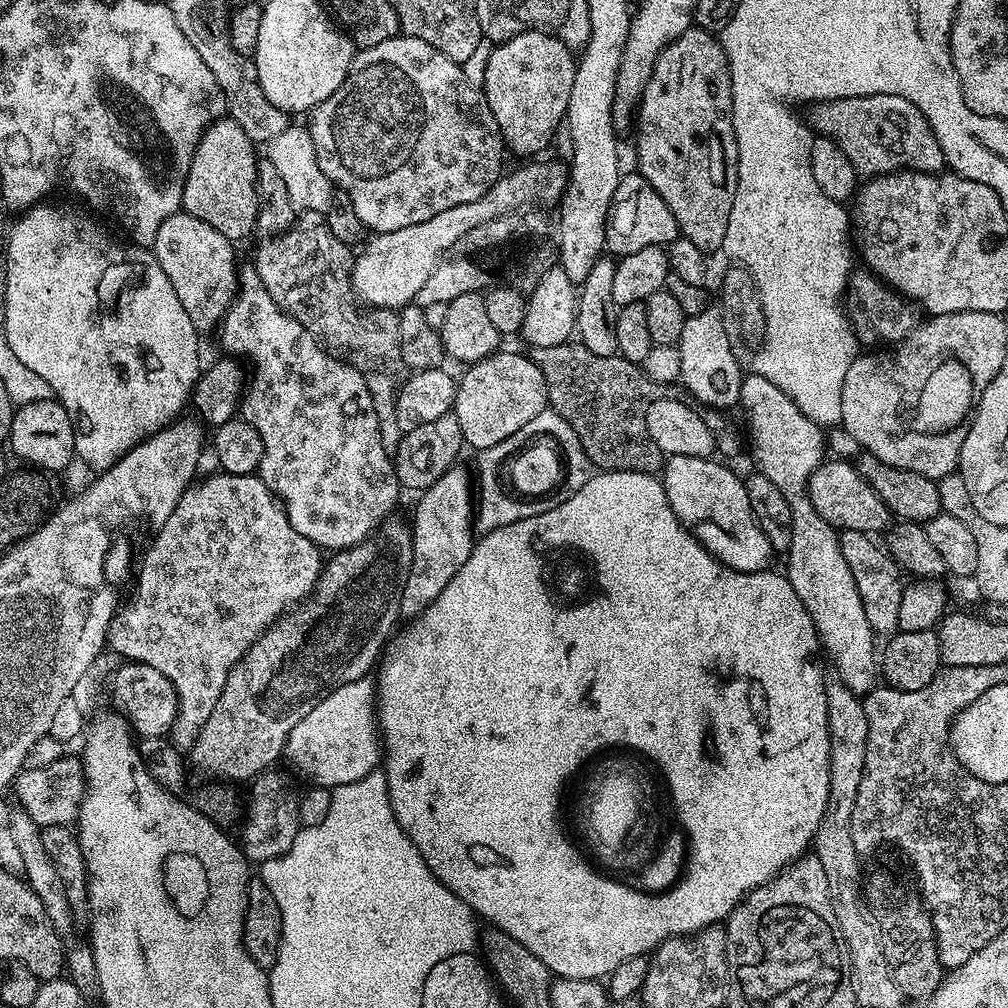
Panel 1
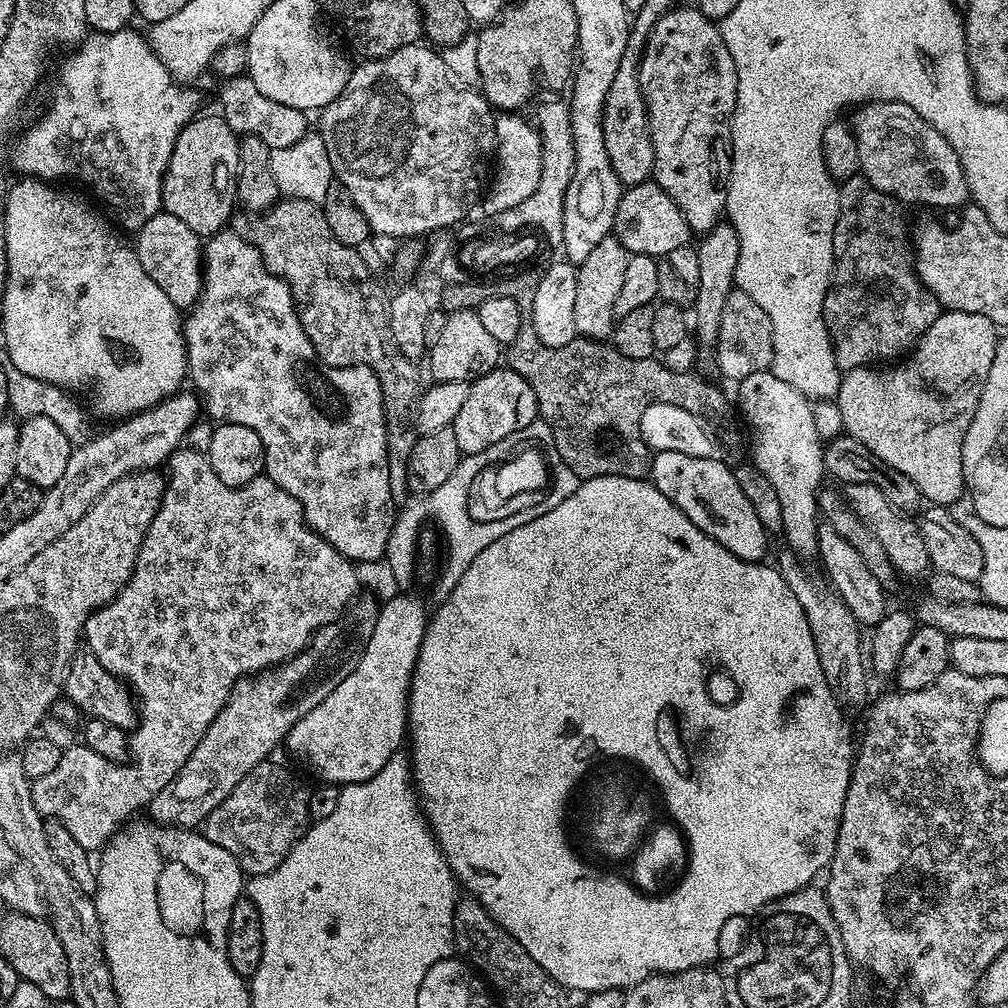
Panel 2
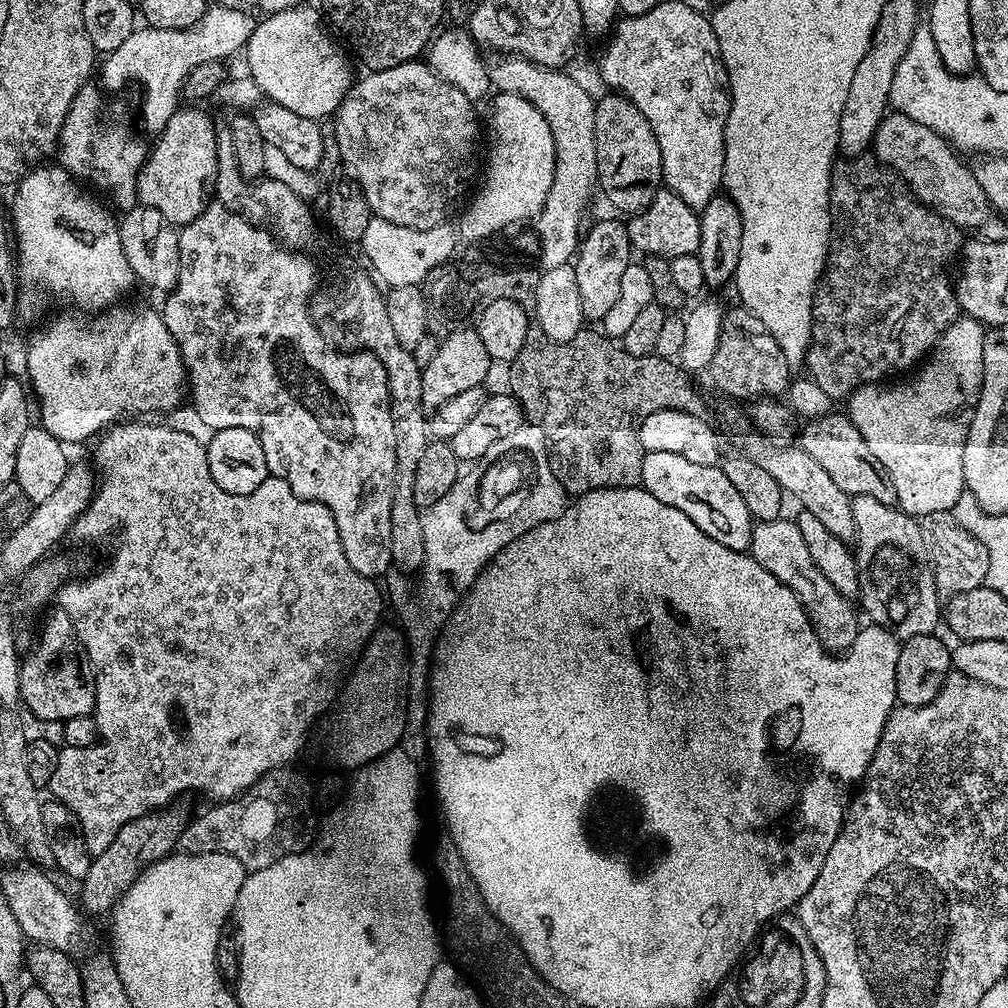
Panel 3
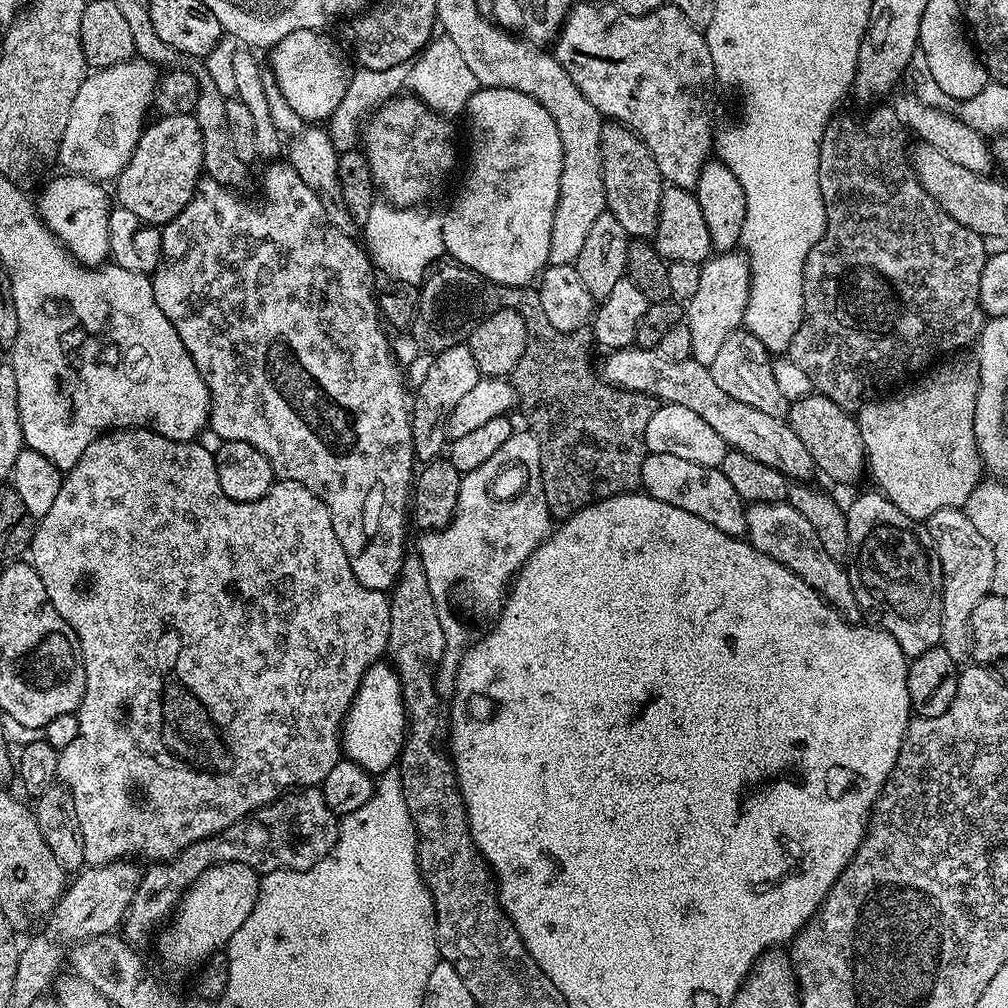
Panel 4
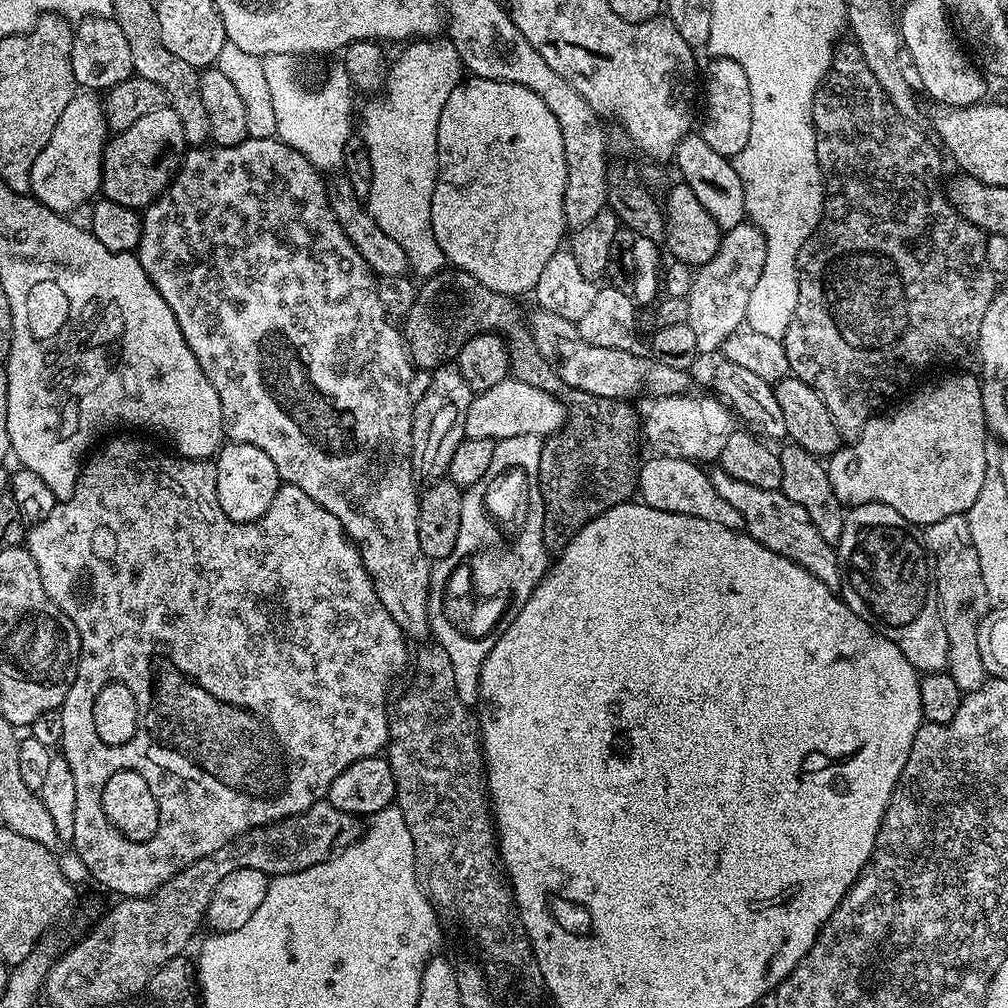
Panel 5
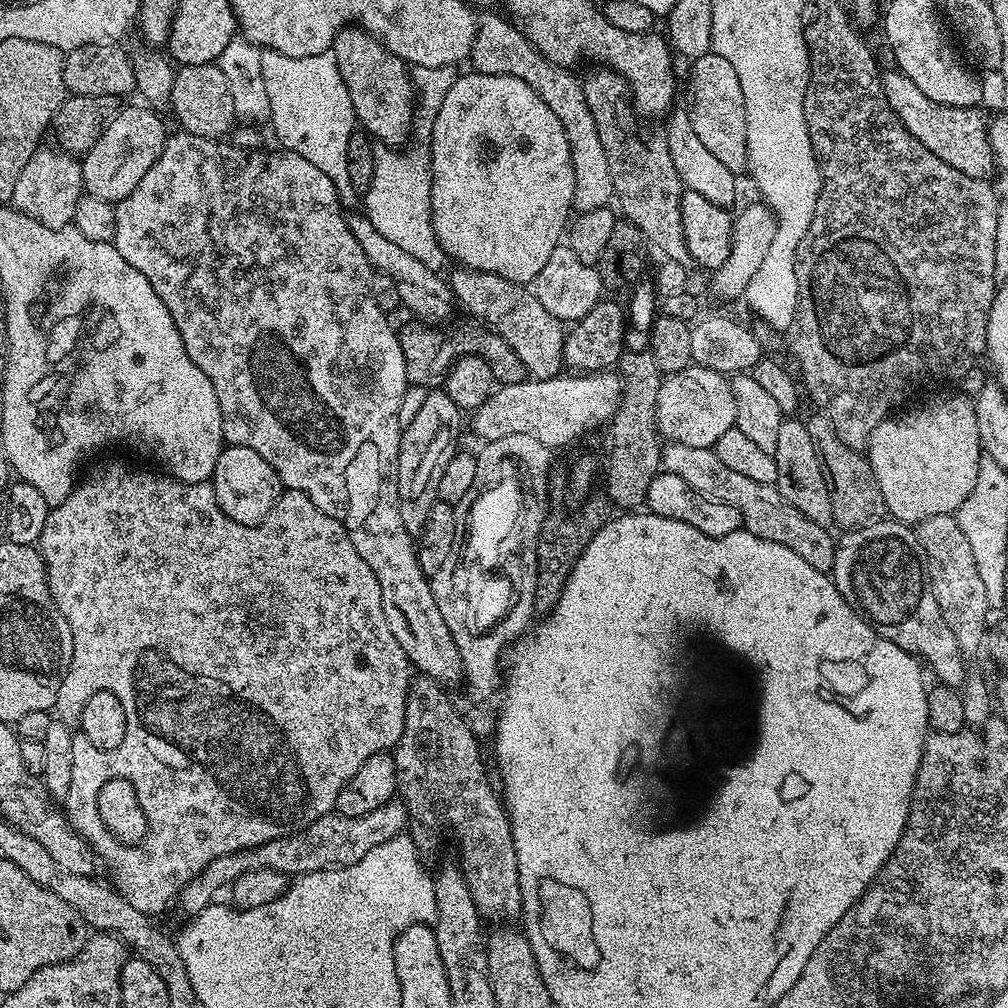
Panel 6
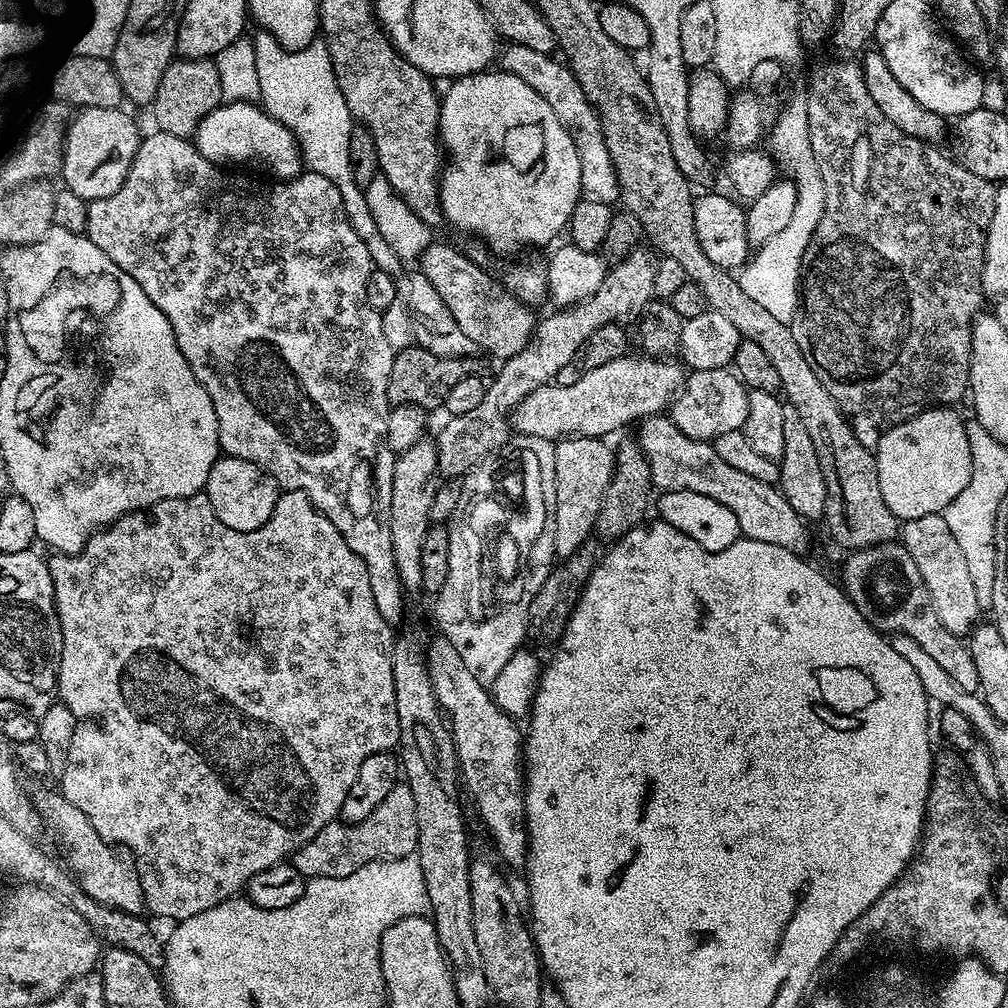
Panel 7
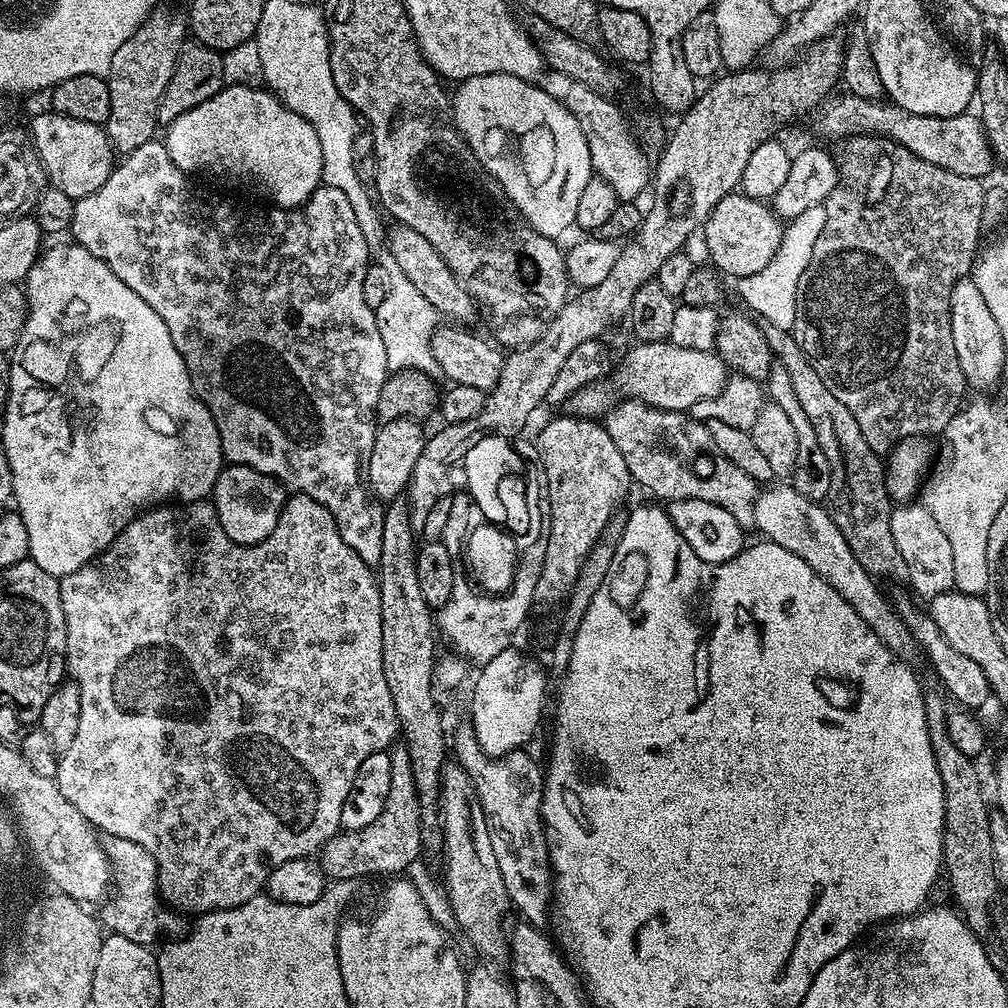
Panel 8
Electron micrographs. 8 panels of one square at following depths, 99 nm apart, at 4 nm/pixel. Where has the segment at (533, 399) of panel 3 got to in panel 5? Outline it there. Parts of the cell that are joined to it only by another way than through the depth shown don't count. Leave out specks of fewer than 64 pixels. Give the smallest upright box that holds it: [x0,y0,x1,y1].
[538,388,642,554]

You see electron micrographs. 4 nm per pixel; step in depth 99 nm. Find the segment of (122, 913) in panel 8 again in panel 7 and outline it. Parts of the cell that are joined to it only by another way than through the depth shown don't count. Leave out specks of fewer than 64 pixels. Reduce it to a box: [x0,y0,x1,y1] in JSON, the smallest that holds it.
[34,792,144,913]

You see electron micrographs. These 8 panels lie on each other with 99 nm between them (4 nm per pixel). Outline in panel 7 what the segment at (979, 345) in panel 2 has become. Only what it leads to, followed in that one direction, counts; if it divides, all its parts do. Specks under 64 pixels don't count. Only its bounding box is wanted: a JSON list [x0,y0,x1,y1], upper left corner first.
[874,406,972,521]

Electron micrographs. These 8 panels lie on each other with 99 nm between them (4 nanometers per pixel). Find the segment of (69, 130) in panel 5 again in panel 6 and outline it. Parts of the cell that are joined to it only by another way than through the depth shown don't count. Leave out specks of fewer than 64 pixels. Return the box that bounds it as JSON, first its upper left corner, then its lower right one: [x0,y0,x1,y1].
[10,151,84,228]

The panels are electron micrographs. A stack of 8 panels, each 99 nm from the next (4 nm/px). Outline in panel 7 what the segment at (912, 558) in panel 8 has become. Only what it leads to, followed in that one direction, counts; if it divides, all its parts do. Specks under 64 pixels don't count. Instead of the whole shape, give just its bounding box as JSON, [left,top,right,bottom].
[902,514,982,637]

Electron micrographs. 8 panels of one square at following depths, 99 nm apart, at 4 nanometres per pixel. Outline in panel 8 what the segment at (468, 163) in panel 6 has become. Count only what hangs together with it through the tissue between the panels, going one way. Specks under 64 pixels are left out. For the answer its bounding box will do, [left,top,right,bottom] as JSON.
[450,74,594,238]

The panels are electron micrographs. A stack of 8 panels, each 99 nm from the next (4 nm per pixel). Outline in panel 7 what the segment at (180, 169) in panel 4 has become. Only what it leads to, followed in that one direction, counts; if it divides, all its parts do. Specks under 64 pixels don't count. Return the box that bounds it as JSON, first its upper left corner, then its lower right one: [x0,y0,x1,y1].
[64,108,142,200]

